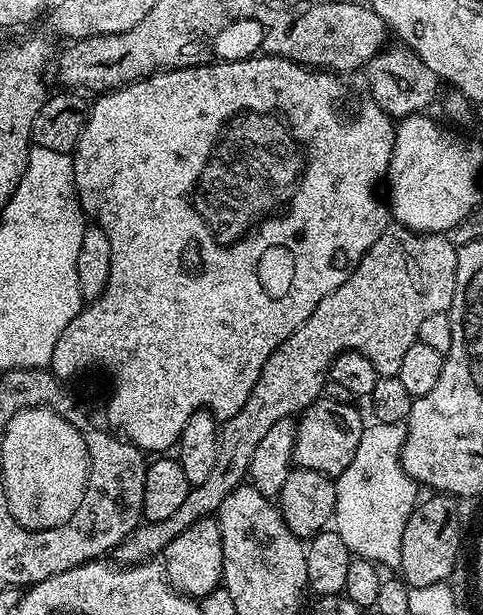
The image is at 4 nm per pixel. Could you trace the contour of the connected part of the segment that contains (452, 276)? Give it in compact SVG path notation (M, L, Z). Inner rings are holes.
M389 227L375 243L362 255L358 267L318 307L314 307L314 315L290 335L276 350L266 359L266 367L262 367L262 375L258 375L258 383L254 383L254 391L250 391L250 399L238 415L231 417L229 421L223 422L218 429L218 460L210 471L210 479L206 483L191 486L186 495L186 503L170 515L170 519L162 519L151 523L142 523L126 538L114 551L117 562L124 565L143 565L159 558L164 548L186 527L198 523L203 517L212 517L219 514L220 508L227 505L229 497L235 494L239 485L245 484L248 477L250 459L254 459L254 450L258 443L262 443L266 431L278 423L278 419L286 419L293 415L299 415L309 409L322 396L323 387L328 381L328 368L334 363L334 359L342 351L356 349L380 373L381 377L395 377L398 367L402 367L402 359L406 351L418 339L418 327L430 315L435 313L447 313L452 307L454 299L454 287L456 286L456 245L448 242L447 236L438 233L415 233L412 229L403 227Z

